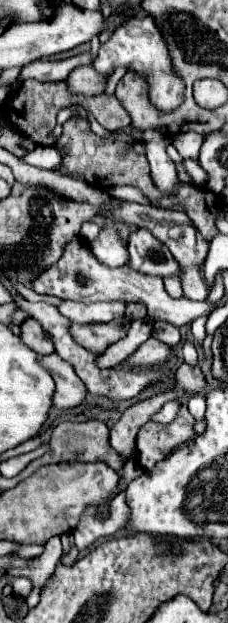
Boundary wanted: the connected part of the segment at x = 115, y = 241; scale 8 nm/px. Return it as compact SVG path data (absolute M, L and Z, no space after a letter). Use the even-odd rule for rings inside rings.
M112 226L104 228L100 232L100 236L88 244L88 248L108 268L118 268L118 266L124 266L128 262L126 246L122 244L120 236L116 234L116 230Z

